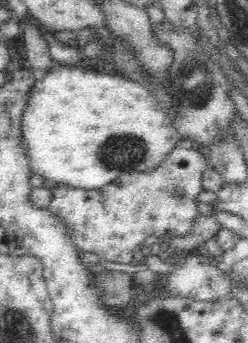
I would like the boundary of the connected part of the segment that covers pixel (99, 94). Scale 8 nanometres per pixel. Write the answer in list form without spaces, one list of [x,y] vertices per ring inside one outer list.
[[[62,64],[35,76],[30,85],[21,112],[20,143],[24,147],[30,173],[36,173],[45,180],[53,179],[58,184],[97,189],[115,181],[122,173],[149,171],[159,165],[177,144],[184,144],[184,140],[167,120],[166,111],[157,97],[144,84],[101,68]]]

